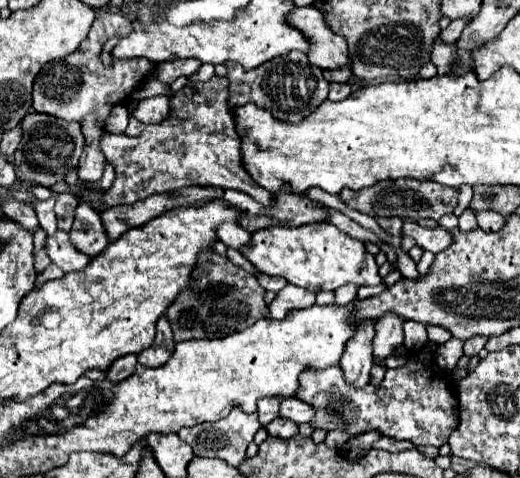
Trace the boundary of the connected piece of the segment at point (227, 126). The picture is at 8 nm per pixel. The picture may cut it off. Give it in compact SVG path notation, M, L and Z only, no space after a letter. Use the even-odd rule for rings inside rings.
M211 77L205 83L187 83L171 99L171 115L165 123L147 125L139 137L125 133L101 135L101 151L115 167L116 179L95 207L104 210L113 205L129 205L155 193L171 193L189 185L215 185L237 189L251 195L263 207L275 203L275 195L259 187L245 171L241 159L241 137L235 127L233 111L227 105L229 81Z

